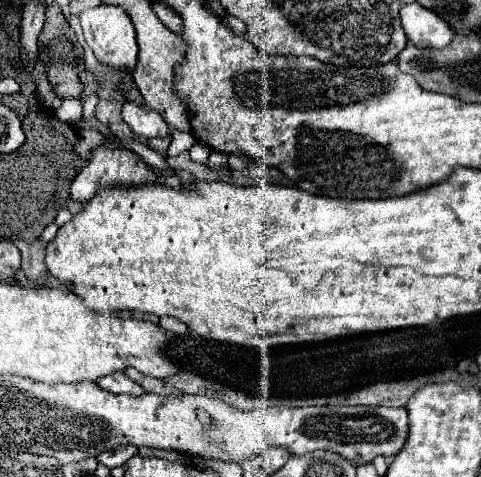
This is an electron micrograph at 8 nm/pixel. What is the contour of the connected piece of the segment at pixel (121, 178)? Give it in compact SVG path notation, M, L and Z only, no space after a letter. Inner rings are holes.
M98 146L90 150L92 156L88 164L76 174L76 178L70 184L70 198L88 202L100 186L112 186L112 184L122 184L122 186L134 186L134 184L146 184L146 182L156 182L156 184L166 184L172 188L180 188L180 178L174 174L156 174L136 152L126 150L126 148L114 148L114 146Z

